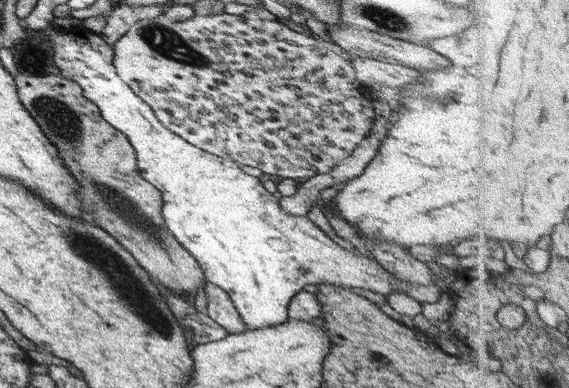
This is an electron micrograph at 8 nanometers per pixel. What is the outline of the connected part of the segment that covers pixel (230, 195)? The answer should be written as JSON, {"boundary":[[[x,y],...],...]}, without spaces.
{"boundary":[[[49,25],[44,30],[50,34],[53,61],[59,74],[77,82],[84,98],[92,101],[99,108],[100,116],[132,145],[137,160],[137,173],[160,191],[161,215],[165,227],[173,234],[176,242],[194,257],[205,280],[226,292],[242,323],[246,325],[246,331],[286,323],[289,300],[306,284],[352,286],[384,296],[400,290],[419,303],[432,304],[439,299],[442,292],[436,285],[430,283],[413,287],[410,283],[397,279],[377,261],[367,258],[360,251],[350,252],[344,249],[329,239],[306,216],[294,216],[280,210],[278,199],[262,187],[262,180],[243,173],[238,168],[238,163],[204,152],[164,128],[153,115],[152,109],[115,73],[113,52],[107,44],[100,42],[96,50],[84,37],[82,28],[65,30]]]}

